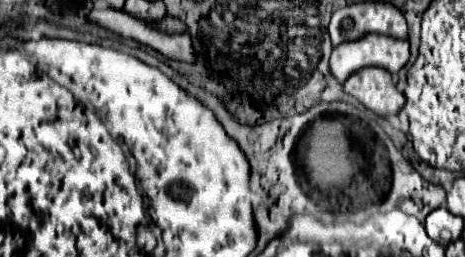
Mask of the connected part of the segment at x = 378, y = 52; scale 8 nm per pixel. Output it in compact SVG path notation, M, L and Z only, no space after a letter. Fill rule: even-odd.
M365 35L365 39L357 39L357 43L341 43L341 47L333 47L331 55L331 73L343 83L353 71L361 67L383 67L393 75L407 63L409 59L409 41L405 39L389 39L389 35Z

